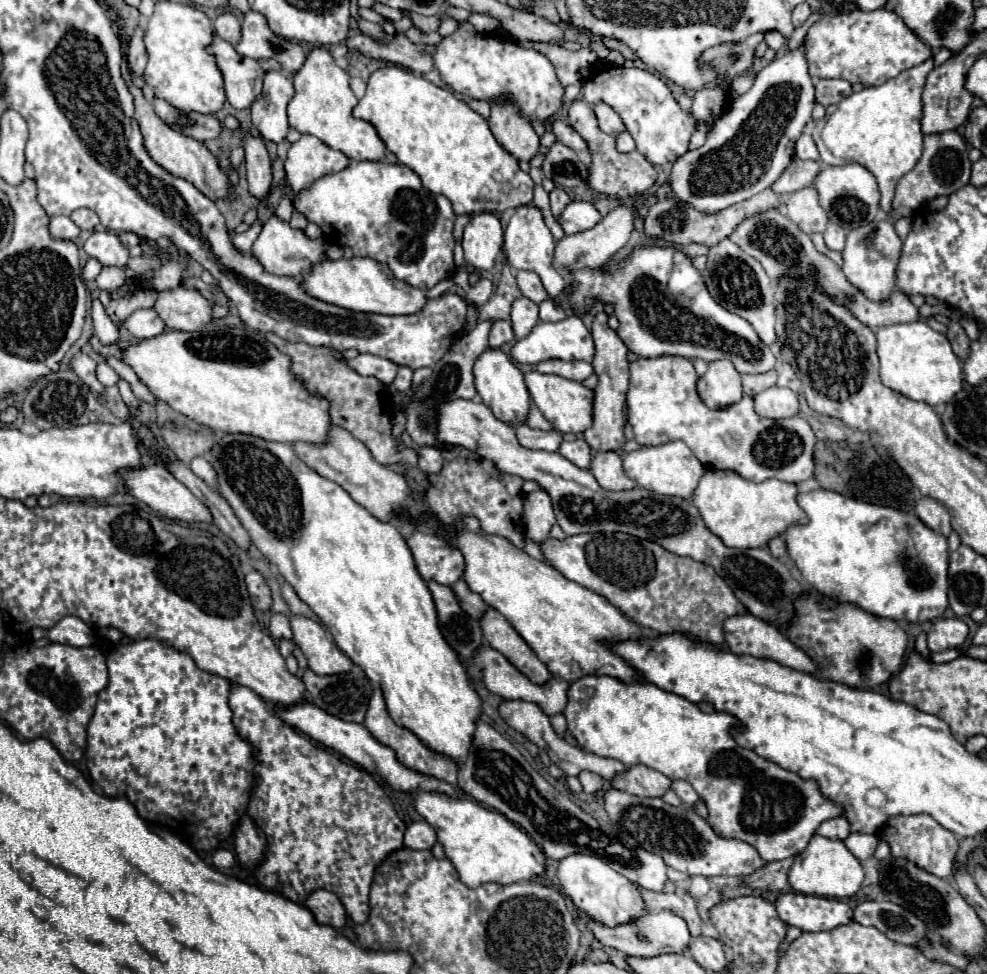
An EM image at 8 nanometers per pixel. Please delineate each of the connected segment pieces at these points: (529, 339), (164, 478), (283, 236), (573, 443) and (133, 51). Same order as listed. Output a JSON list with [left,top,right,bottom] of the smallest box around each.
[[510,316,594,366],[122,466,212,524],[252,214,326,276],[558,438,590,468],[128,26,146,76]]

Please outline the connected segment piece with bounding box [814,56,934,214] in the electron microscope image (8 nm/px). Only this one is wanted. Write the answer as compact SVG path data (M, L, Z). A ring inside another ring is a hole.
M930 56L922 64L900 72L896 78L890 78L880 86L870 86L850 94L840 104L828 106L824 120L818 122L814 130L814 142L824 164L842 166L856 162L874 174L882 194L880 208L886 214L892 212L898 180L908 174L922 156L922 90L932 68L934 58Z

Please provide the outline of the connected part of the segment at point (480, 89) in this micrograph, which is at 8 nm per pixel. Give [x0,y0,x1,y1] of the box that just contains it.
[432,22,564,122]

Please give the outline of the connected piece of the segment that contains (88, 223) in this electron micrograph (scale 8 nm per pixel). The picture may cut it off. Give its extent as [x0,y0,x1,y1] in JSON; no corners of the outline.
[70,208,100,230]

